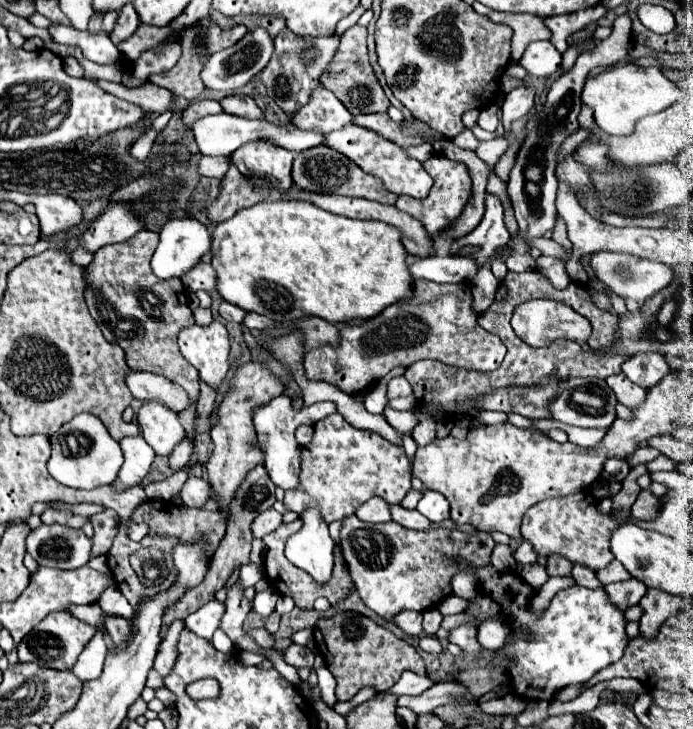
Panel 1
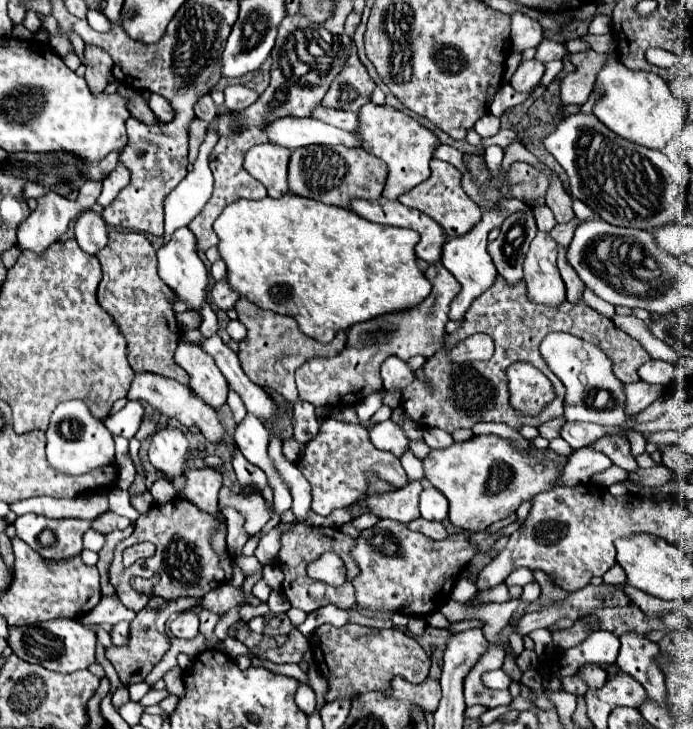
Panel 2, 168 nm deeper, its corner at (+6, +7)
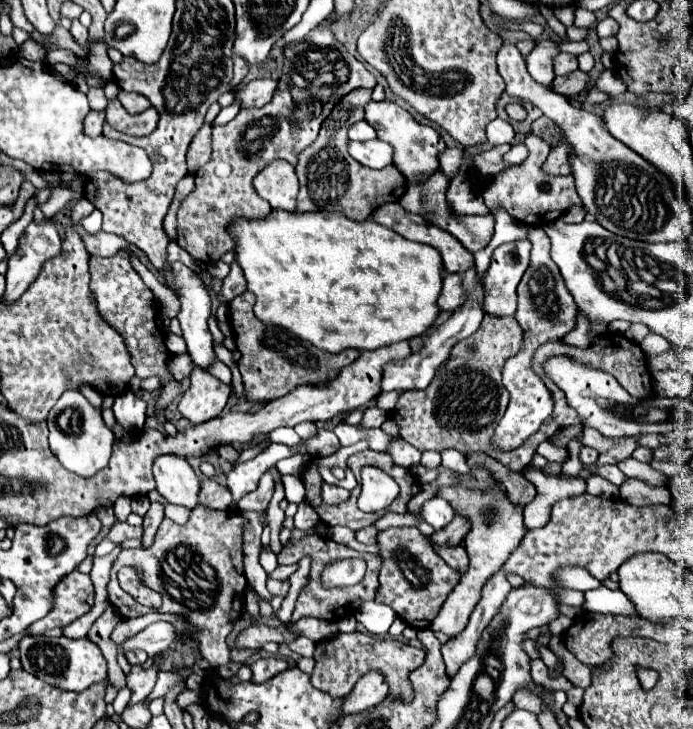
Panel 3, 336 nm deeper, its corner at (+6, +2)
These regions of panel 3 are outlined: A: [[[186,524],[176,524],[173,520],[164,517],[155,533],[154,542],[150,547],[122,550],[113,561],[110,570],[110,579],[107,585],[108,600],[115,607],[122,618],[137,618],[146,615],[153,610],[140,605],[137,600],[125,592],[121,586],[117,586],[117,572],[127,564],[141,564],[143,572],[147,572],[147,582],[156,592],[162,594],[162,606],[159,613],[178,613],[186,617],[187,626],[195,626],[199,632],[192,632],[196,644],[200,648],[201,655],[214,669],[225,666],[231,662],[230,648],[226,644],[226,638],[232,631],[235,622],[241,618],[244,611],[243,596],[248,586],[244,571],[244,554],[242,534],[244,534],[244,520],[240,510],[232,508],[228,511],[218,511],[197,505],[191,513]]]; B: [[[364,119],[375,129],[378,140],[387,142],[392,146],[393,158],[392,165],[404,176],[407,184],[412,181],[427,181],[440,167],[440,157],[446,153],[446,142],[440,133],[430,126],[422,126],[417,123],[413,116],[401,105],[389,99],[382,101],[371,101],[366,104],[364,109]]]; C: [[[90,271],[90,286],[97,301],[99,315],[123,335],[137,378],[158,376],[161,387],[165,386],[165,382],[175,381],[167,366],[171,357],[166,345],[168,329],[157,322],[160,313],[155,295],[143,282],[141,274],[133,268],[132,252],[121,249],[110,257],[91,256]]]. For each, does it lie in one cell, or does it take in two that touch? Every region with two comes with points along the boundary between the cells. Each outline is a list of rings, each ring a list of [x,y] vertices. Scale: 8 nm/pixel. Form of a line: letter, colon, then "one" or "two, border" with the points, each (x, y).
A: one
B: one
C: one

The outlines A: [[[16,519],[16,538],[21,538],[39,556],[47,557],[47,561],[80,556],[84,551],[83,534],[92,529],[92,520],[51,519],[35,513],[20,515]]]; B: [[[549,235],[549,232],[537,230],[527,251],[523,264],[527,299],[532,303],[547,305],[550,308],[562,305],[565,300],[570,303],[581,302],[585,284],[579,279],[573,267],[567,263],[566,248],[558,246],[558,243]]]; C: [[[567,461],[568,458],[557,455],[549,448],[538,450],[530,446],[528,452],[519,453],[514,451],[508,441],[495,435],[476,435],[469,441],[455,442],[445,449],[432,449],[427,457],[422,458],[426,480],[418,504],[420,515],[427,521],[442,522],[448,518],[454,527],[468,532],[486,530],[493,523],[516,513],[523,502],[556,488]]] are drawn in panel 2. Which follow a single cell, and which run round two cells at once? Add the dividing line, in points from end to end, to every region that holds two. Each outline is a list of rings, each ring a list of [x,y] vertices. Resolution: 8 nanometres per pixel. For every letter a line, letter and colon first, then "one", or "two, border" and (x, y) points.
A: one
B: two, border (558, 246), (557, 268), (564, 283), (566, 299)
C: two, border (425, 483), (431, 483), (442, 493), (447, 502), (448, 517)

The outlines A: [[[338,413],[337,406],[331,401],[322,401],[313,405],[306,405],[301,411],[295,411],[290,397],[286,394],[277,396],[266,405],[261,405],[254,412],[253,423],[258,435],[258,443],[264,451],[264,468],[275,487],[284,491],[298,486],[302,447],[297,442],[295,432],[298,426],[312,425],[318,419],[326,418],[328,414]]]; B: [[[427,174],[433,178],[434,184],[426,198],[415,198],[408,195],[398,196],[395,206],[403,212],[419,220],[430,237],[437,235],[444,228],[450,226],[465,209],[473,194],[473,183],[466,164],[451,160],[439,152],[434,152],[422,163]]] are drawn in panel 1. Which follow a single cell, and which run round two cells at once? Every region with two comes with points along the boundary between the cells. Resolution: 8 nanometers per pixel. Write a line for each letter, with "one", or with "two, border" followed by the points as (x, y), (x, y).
A: one
B: one

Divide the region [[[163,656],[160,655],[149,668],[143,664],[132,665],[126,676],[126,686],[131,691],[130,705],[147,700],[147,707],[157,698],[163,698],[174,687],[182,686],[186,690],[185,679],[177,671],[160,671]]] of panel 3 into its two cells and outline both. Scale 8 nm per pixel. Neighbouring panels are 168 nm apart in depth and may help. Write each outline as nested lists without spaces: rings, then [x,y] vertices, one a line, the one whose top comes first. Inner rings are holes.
[[[160,655],[149,668],[143,668],[143,664],[131,666],[131,670],[126,676],[126,686],[132,694],[130,705],[145,700],[151,694],[162,662],[163,656]]]
[[[160,671],[157,675],[156,684],[153,686],[153,690],[151,690],[151,694],[147,696],[145,700],[147,700],[147,707],[151,705],[151,702],[157,698],[163,698],[165,694],[174,687],[182,686],[186,690],[186,682],[185,679],[182,678],[177,671]]]

